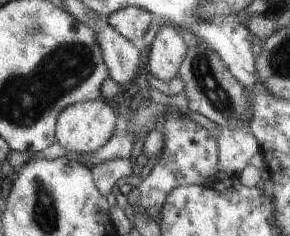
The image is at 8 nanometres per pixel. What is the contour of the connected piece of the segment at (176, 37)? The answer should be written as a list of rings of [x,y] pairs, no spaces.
[[[166,22],[150,46],[148,72],[157,80],[170,82],[172,78],[178,77],[180,66],[188,52],[188,44],[179,31],[179,28]]]

